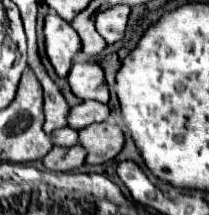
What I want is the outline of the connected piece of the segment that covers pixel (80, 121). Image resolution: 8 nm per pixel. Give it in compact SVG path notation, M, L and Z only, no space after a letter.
M83 101L75 107L69 109L69 117L67 117L67 125L71 129L83 129L87 125L91 125L93 121L105 121L109 117L109 107L97 101Z

